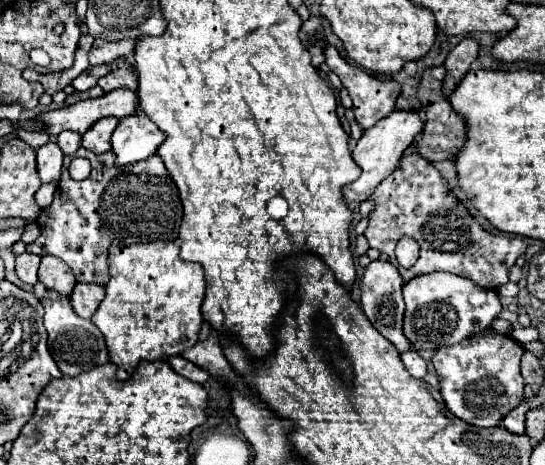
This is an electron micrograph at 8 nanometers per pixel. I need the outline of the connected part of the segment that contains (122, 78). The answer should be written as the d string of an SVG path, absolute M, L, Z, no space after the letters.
M121 57L121 59L113 61L111 65L113 65L113 71L109 75L101 77L97 85L105 93L109 93L113 89L131 89L131 91L137 91L137 73L135 73L133 63L127 57Z

